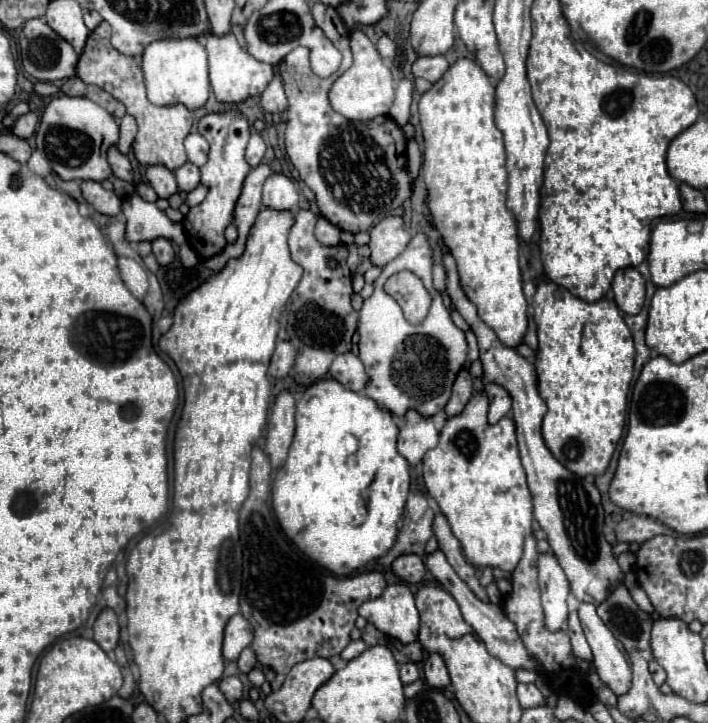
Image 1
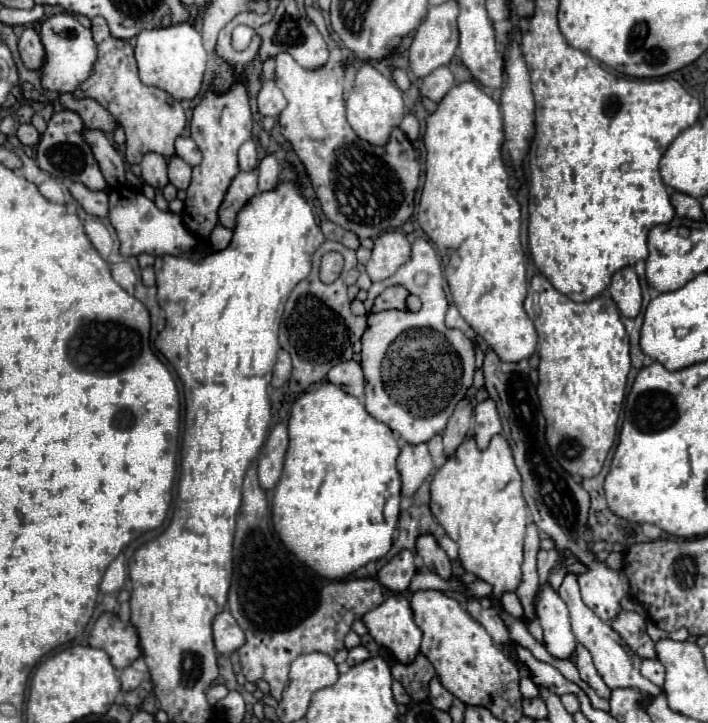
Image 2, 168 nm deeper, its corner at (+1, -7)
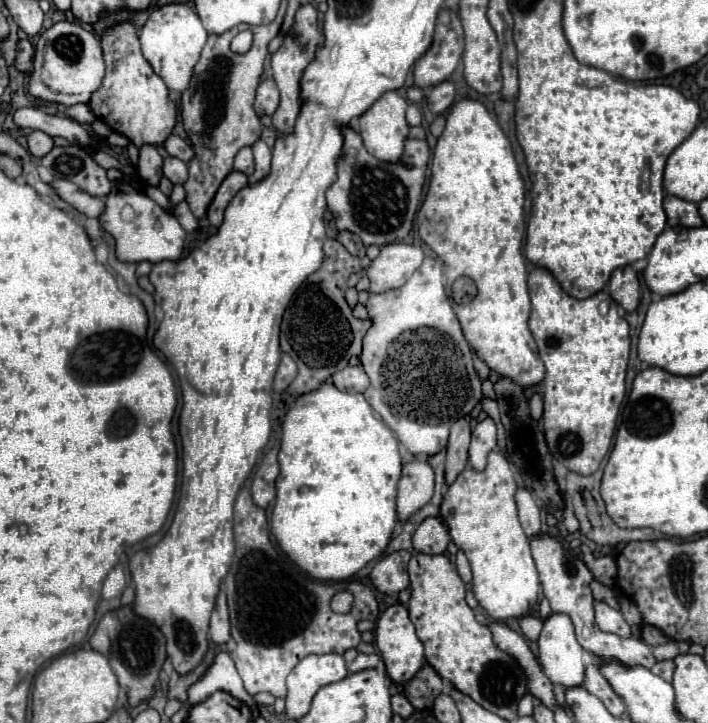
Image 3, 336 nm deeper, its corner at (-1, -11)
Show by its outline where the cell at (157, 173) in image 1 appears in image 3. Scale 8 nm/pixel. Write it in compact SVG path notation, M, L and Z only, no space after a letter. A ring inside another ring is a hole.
M144 144L144 146L140 148L138 172L140 172L140 176L142 176L150 186L158 186L158 182L160 182L160 178L162 178L162 156L158 154L156 146Z

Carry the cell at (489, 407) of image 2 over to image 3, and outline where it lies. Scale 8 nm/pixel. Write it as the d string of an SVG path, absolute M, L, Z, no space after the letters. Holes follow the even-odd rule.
M492 418L482 420L474 432L472 432L472 442L468 450L468 460L474 470L484 470L486 468L486 456L496 448L496 424Z

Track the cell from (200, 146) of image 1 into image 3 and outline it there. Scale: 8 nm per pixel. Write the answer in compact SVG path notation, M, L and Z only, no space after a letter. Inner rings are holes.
M168 136L168 138L164 140L164 148L166 148L166 152L168 152L170 156L180 158L182 162L192 160L192 156L194 156L192 146L190 146L186 140L182 140L180 136Z

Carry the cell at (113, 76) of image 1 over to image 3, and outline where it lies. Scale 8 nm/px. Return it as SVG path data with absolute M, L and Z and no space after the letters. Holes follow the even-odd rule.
M132 22L114 24L100 36L106 76L102 86L92 94L90 110L110 126L114 132L124 134L134 146L162 144L176 124L176 104L168 94L164 80L150 68L150 62L140 52L138 30Z

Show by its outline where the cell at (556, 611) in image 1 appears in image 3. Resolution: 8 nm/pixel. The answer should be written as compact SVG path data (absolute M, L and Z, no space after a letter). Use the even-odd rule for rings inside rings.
M550 614L538 640L538 660L552 684L564 688L582 686L582 646L574 636L572 620L566 614Z

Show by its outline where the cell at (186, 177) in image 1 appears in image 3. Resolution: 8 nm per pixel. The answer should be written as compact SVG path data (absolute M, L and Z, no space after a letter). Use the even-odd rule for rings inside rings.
M168 156L168 158L164 160L162 170L164 170L164 176L166 176L172 184L184 184L186 178L188 178L188 166L186 166L182 160L174 158L174 156Z

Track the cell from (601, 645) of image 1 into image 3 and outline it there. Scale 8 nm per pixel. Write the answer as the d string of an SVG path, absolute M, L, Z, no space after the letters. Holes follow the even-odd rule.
M546 532L532 536L530 538L530 550L532 550L532 558L534 558L536 568L538 568L542 592L548 598L552 612L562 612L562 614L568 614L572 618L574 628L576 628L576 638L578 638L582 648L586 648L594 656L600 656L606 660L616 658L628 666L642 664L646 668L652 668L656 664L656 658L652 656L652 648L648 644L644 644L640 638L626 638L624 640L618 636L610 636L608 632L602 632L596 626L596 622L594 622L594 598L592 598L592 590L590 590L590 582L594 580L594 576L580 558L576 558L570 550L566 550L562 546L562 542L556 536L546 534Z

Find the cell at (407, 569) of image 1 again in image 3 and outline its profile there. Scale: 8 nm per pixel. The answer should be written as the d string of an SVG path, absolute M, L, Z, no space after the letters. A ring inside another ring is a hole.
M398 550L380 558L370 572L372 584L384 594L398 594L400 590L408 588L408 560L410 552L406 550Z

